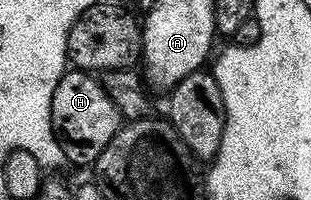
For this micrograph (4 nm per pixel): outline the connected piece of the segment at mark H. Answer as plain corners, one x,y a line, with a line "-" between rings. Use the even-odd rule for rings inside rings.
71,68
62,74
62,77
56,83
56,91
52,91
52,127
54,136
58,138
62,148
62,157
70,160
74,165
93,166
94,161
108,147
108,143
118,134
124,118
118,112
116,103
108,97
108,91
104,91
101,80
93,72
83,71
81,69

